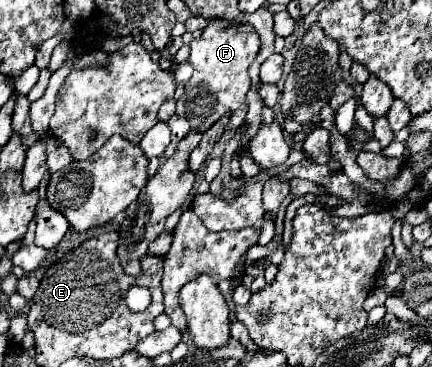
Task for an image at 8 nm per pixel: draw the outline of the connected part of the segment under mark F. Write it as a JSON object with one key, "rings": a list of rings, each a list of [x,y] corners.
{"rings":[[[214,18],[204,28],[200,40],[194,38],[190,42],[190,48],[192,54],[188,62],[194,66],[194,74],[186,86],[184,98],[176,102],[176,114],[188,118],[192,128],[206,132],[226,112],[234,114],[242,104],[246,104],[246,94],[250,90],[248,66],[260,50],[260,38],[250,24]]]}

